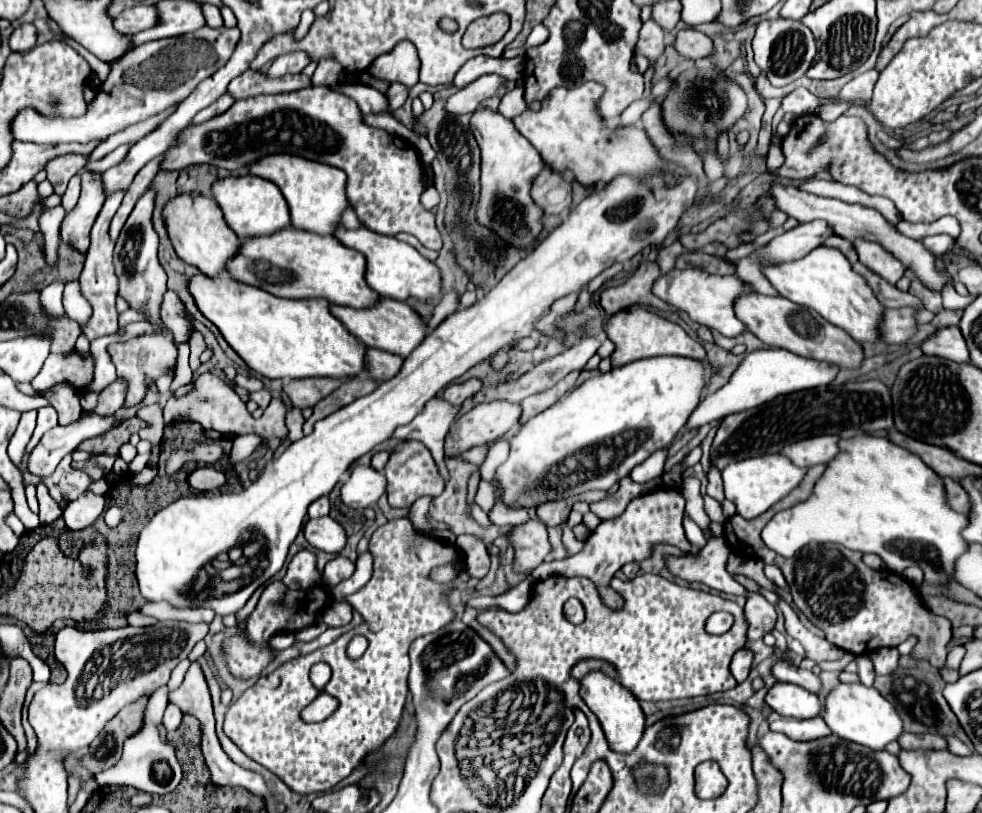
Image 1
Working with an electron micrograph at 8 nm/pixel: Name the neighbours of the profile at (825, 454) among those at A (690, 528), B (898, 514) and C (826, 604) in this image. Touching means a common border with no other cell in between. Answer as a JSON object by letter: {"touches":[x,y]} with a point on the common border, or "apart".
{"A":"apart","B":{"touches":[837,454]},"C":{"touches":[816,465]}}

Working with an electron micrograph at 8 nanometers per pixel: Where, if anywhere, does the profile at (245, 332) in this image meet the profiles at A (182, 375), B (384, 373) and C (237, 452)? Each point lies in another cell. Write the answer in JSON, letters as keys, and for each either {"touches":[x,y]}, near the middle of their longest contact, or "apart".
{"A":"apart","B":{"touches":[366,358]},"C":"apart"}

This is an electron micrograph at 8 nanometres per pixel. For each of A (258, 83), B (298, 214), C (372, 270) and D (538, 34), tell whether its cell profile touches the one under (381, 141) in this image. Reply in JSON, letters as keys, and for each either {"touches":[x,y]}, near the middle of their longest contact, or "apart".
{"A":{"touches":[273,93]},"B":{"touches":[309,160]},"C":{"touches":[377,232]},"D":"apart"}

